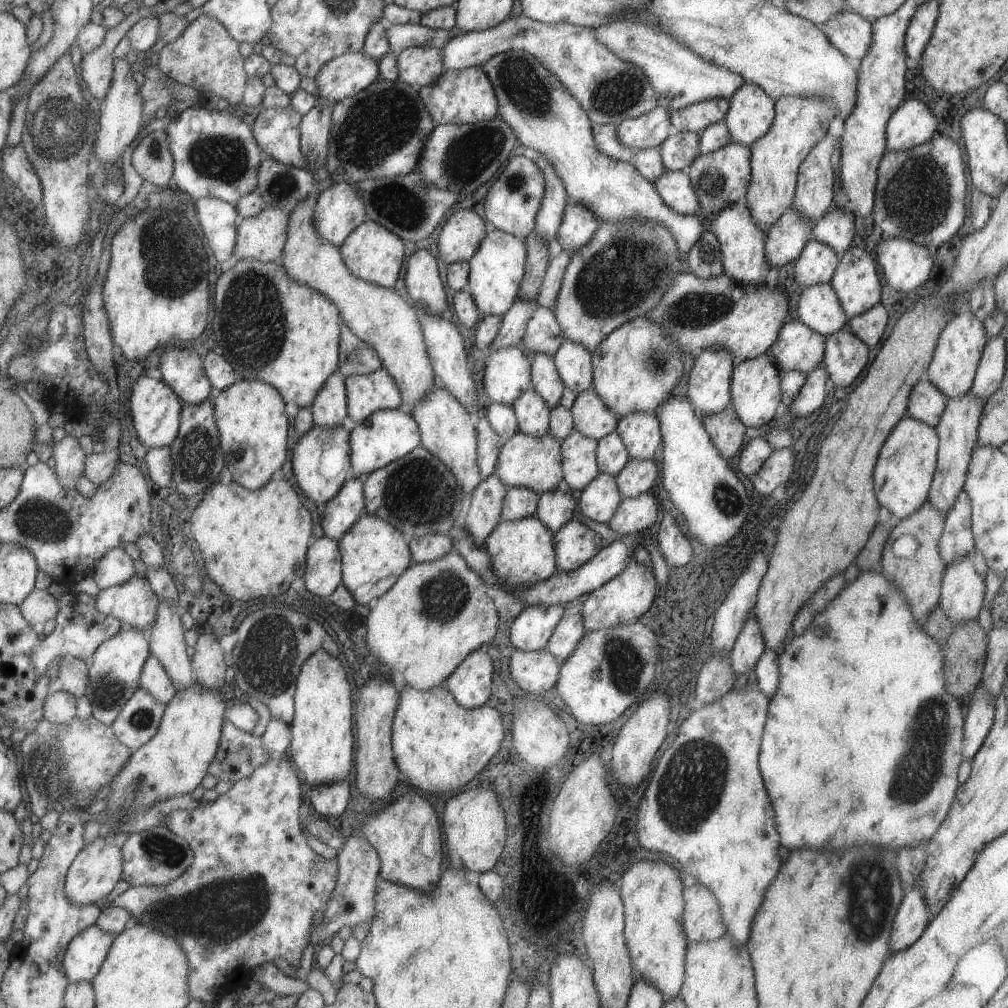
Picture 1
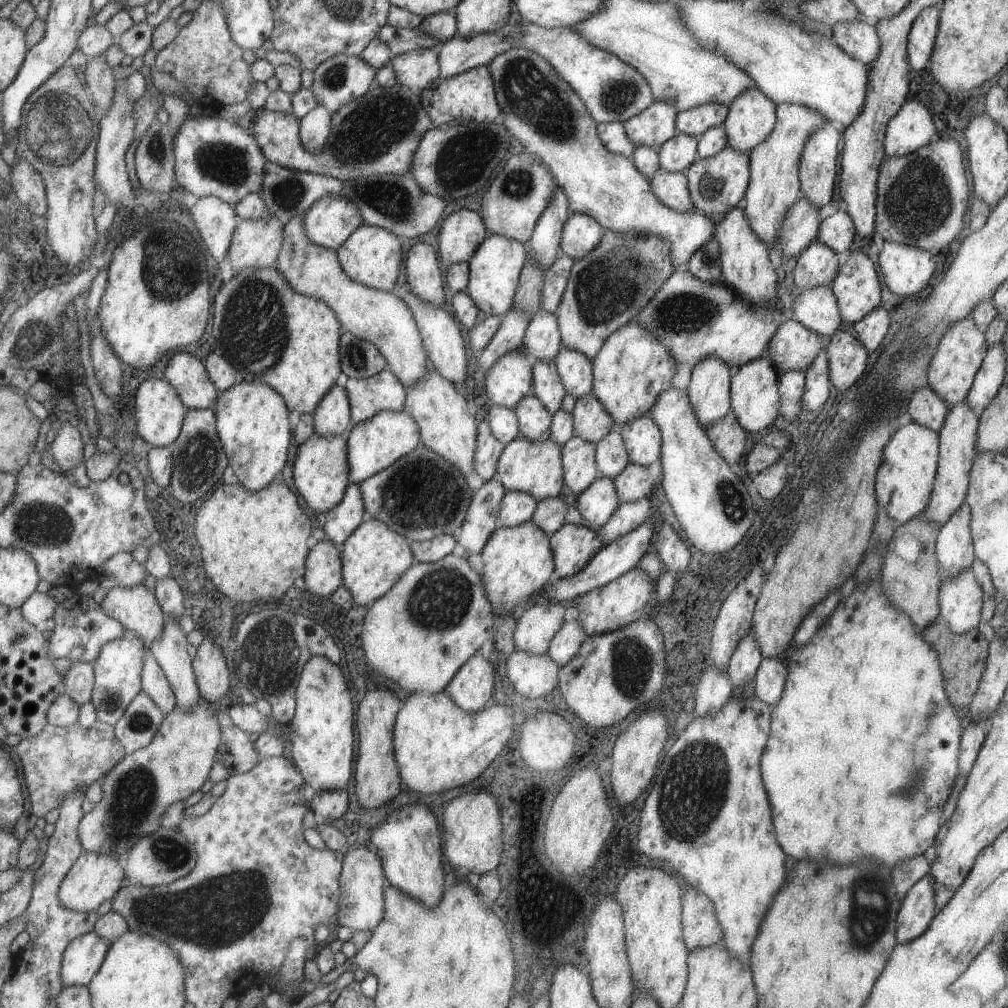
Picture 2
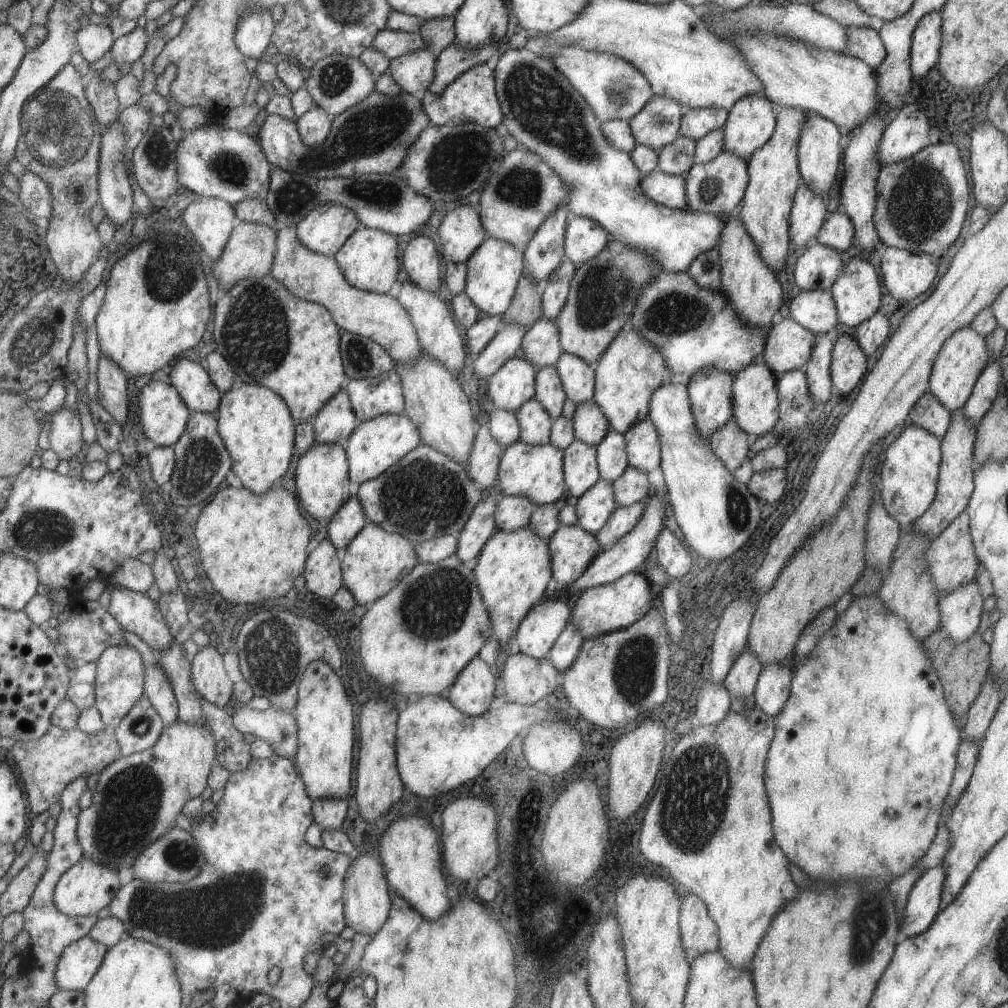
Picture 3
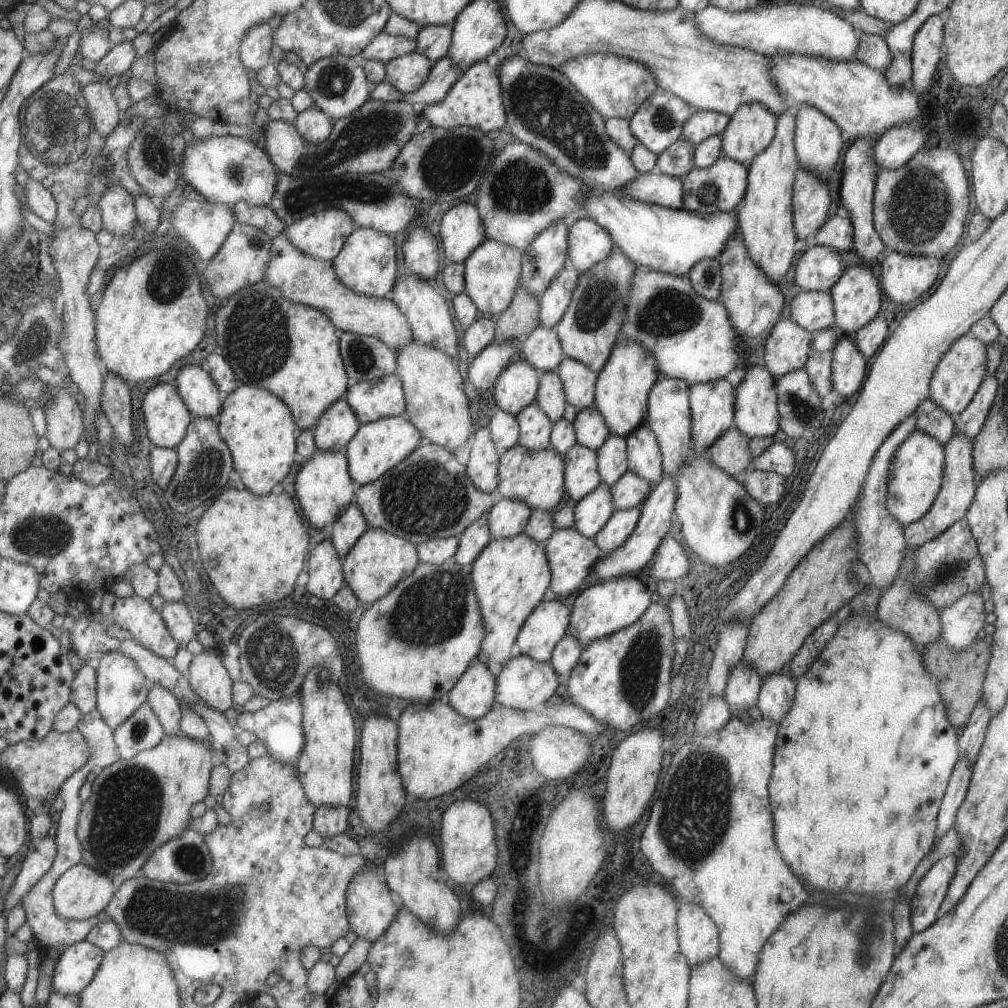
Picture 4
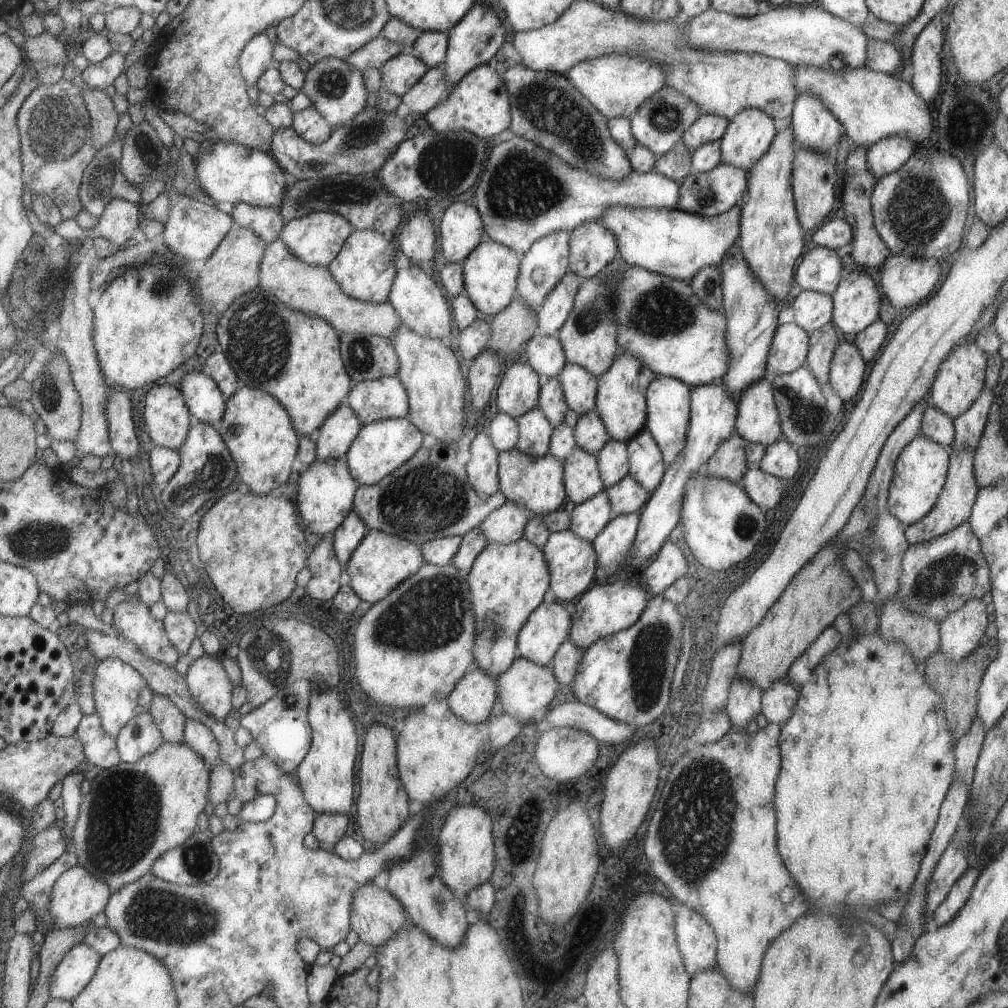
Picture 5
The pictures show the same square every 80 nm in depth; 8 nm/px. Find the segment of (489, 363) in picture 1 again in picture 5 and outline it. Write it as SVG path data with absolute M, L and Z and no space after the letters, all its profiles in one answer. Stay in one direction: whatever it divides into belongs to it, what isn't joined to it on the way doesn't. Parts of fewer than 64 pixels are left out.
M511 361L495 392L499 411L514 419L538 404L542 378L527 363Z

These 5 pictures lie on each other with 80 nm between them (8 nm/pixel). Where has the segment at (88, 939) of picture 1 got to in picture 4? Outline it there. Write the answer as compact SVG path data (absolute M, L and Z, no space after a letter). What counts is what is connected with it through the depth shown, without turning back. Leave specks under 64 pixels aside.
M87 939L74 942L57 956L53 974L52 990L59 994L79 994L93 978L104 952Z

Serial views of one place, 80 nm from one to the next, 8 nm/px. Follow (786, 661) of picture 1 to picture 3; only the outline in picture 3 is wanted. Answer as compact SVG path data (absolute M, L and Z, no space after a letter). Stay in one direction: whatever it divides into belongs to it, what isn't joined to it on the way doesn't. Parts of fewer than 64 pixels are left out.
M877 593L861 595L852 599L849 606L836 615L835 622L815 643L805 656L795 661L792 655L788 665L791 668L789 696L781 710L774 716L774 735L768 744L764 760L763 778L767 798L769 798L771 818L773 818L773 838L783 854L813 878L825 880L845 880L853 876L879 876L886 884L897 875L911 869L927 852L931 840L937 832L937 822L944 806L944 800L952 783L956 765L956 752L963 734L955 724L955 718L944 697L942 684L936 675L930 656L922 641L916 639L900 616L889 612Z

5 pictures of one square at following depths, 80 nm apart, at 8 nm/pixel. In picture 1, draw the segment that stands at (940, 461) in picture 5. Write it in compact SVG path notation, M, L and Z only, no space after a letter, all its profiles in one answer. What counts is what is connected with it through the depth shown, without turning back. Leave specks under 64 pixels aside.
M909 416L899 420L883 441L873 469L872 485L878 504L899 519L921 507L928 498L937 451L935 428Z

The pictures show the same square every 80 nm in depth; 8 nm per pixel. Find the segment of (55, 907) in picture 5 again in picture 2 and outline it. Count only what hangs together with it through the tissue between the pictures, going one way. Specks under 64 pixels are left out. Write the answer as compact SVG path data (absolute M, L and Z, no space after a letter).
M83 850L61 881L57 893L59 902L72 911L96 911L99 904L113 898L119 890L121 879L124 877L123 871L116 856Z

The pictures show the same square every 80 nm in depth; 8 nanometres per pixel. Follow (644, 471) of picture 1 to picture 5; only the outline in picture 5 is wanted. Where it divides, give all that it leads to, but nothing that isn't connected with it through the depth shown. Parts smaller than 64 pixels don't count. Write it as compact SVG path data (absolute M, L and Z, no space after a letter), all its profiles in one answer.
M629 474L619 482L604 488L614 515L639 512L648 499L649 492Z

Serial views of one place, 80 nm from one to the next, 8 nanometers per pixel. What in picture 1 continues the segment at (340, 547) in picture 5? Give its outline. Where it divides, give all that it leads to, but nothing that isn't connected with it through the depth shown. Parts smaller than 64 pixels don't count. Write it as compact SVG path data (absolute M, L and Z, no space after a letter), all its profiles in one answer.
M350 475L334 496L319 507L320 526L329 539L337 542L365 512L363 483L361 477Z

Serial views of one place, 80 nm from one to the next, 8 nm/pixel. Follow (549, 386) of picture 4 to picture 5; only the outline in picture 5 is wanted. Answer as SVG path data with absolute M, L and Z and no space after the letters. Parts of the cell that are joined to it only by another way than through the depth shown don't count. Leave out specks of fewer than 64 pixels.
M558 377L542 380L537 406L541 409L541 412L543 412L552 427L556 427L564 421L565 413L569 408L566 405Z

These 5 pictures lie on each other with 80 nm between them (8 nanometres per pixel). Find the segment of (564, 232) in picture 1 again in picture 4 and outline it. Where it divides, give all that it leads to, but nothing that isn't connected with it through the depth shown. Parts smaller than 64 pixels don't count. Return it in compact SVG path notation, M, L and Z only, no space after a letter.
M582 215L568 227L566 239L568 259L578 273L603 260L614 247L609 233Z

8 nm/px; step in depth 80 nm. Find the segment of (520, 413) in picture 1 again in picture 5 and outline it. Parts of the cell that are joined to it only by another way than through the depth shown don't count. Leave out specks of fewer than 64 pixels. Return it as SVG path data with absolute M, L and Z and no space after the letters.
M535 405L515 419L518 424L516 448L532 457L546 455L552 426L541 409Z

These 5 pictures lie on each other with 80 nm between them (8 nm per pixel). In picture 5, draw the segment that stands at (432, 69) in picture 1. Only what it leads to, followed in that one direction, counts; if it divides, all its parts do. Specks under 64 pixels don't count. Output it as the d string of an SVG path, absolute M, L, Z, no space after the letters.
M401 54L386 60L379 68L382 87L392 95L403 96L427 72L426 64L412 54Z

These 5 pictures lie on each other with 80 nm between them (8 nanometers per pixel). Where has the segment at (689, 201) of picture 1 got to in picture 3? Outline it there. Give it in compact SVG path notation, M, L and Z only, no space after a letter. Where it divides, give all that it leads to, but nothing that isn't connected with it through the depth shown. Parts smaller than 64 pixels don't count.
M655 168L640 180L640 190L657 204L677 210L688 208L682 175L670 175Z

